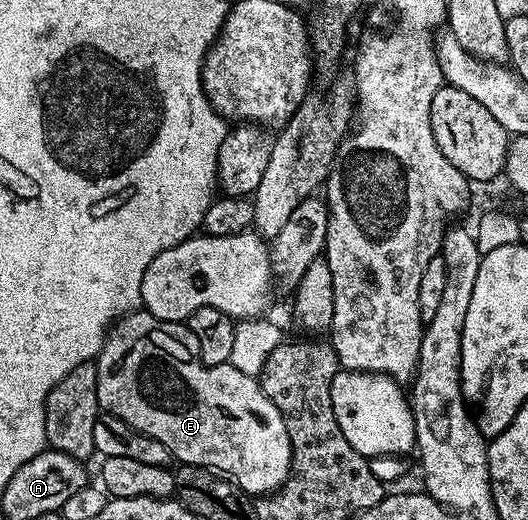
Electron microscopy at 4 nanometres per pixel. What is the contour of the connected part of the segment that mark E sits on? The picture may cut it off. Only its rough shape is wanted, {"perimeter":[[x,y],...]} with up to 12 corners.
{"perimeter":[[183,322],[109,329],[101,411],[177,463],[271,496],[290,432]]}

